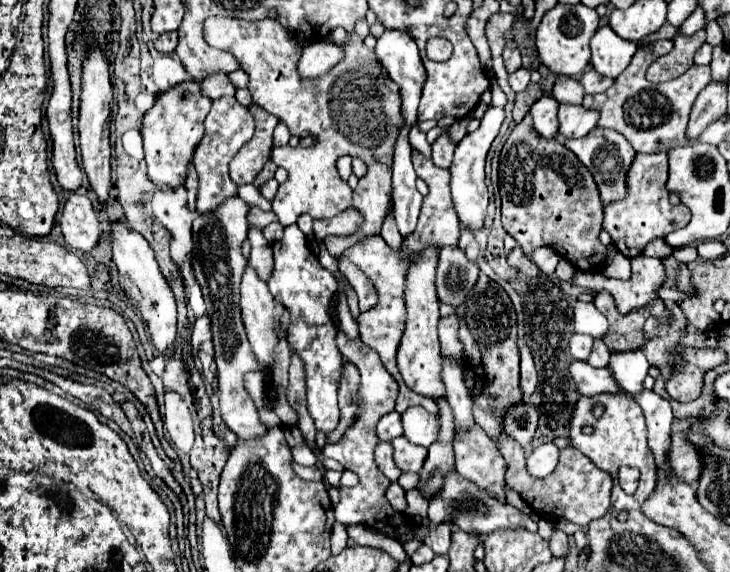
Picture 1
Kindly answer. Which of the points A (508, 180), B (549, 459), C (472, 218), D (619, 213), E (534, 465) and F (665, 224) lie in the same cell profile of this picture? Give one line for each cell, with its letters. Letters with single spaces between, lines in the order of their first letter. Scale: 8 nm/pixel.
A
B E
C
D F

